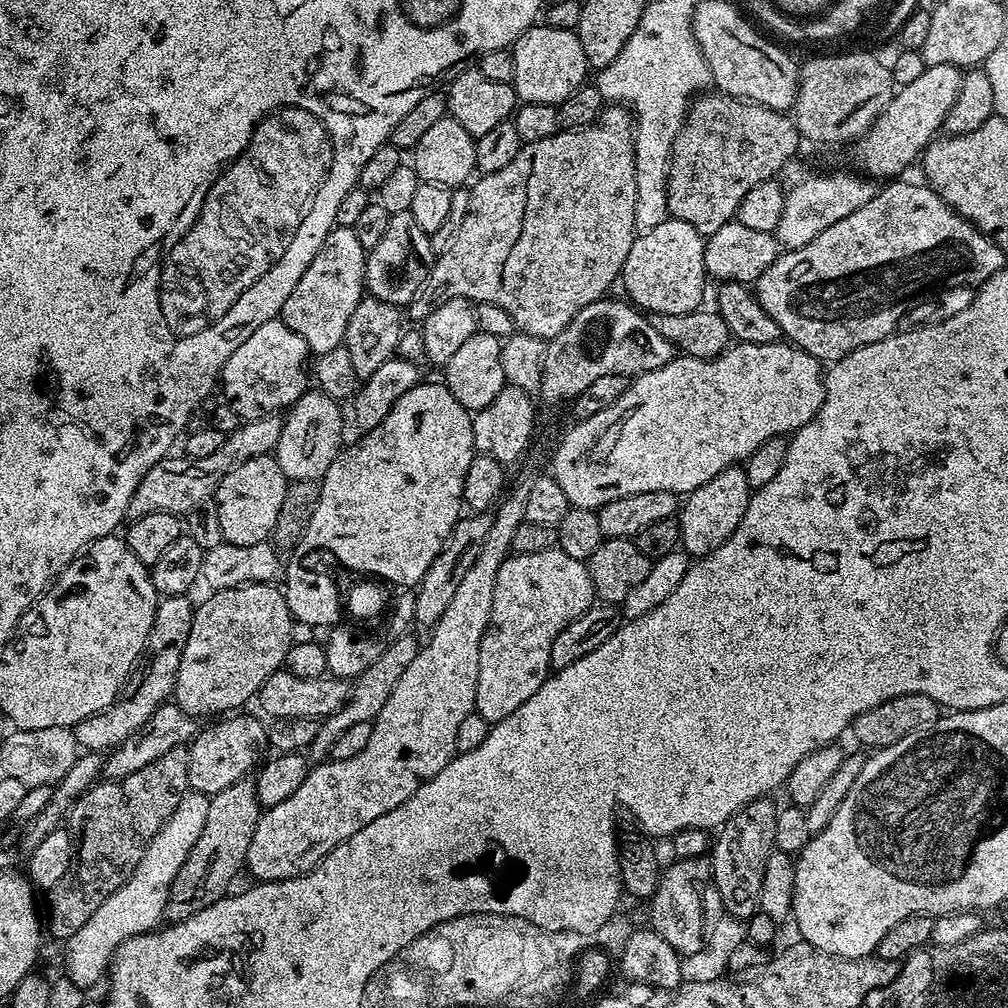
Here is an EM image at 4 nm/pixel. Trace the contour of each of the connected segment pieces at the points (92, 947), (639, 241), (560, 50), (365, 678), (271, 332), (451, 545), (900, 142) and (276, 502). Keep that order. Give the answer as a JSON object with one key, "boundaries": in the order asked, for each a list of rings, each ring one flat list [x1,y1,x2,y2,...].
{"boundaries":[[[189,790,182,802,178,802,174,814,170,814,168,821,158,830,158,834,154,834,127,882,118,890,114,890,114,894,110,894,110,898,106,898,106,902,102,902,98,910,94,910,93,916,78,929,78,934,66,941,66,976,75,986,90,990,99,980,101,983,105,979,116,947,126,942,126,938,153,931,165,919,171,884,182,869,182,864,186,862,191,848,198,841,205,825,208,802,209,797]],[[663,220,654,230,639,233,626,254,622,273,623,295,635,307,651,314,686,314,695,312,704,300,705,237,690,222]],[[533,26,527,28,525,32,516,39,514,47,511,49,512,61,514,62,514,78,512,84,515,87,517,97,523,103,546,102,559,106,564,100,570,98,572,94,581,88,585,83,584,75,590,72,588,59,582,50,582,42,576,37,573,30,558,30,547,26]],[[412,634,402,635,393,640,389,648,382,654,382,658,378,658,378,662,374,662,374,666,370,666,370,670,366,670,361,676,356,677,348,693,348,700,341,706,340,711,334,713,333,716,325,716,320,721,320,729,310,749,313,761,323,762,329,759,334,742,343,731,350,730,350,726,354,726,358,722,375,721,382,706,386,706,386,698,390,698,394,686,398,686,398,678,402,678,406,666,410,666,410,662,414,662,421,647,421,641,419,639,416,641]],[[277,318,266,322,258,326,234,354,230,354,221,370,219,383,222,388,224,384,223,403,230,405,241,421,283,413,309,387,309,373,308,376,304,373,307,364,309,367,310,353,306,342,302,342,283,320]],[[464,514,457,520,452,536,444,544,444,549,430,562,430,570,420,580,414,595,415,623,421,624,424,630,431,629,442,618,442,613,446,611,446,606,454,599,454,593,458,591,462,577,466,575,466,570,474,566,474,558,478,558,478,550,482,550,482,542,486,542,486,534,490,534,492,517,488,514]],[[927,66,915,82,903,85,884,113,855,141,856,160,865,168,863,171,872,178,896,178,907,173,904,171,921,159,924,149,943,129,950,106,954,106,954,98,958,98,961,79,961,69,954,66]],[[272,454,250,458,234,466,234,470,230,470,222,482,218,482,214,493,224,540,234,546,265,543,272,535,274,522,278,522,278,510,282,510,282,498,286,498,289,483,282,466,278,466]]]}

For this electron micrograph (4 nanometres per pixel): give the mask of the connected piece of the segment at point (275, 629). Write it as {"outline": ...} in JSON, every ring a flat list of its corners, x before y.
{"outline":[[275,583,244,584,240,588,221,588,211,593,209,600,199,601,194,622,190,626,190,639,186,650,182,650,182,666,178,666,178,678,174,703,186,714,203,718,216,718,221,714,232,714,248,699,259,693,260,687,270,674,281,671,293,646,291,626,294,621,283,591]]}

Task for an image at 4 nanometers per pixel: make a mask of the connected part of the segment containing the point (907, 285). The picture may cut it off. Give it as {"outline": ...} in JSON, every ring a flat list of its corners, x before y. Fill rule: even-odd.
{"outline":[[896,178,885,183,888,185,884,189,881,187,864,206,859,207,846,218,842,218,840,222,835,222,834,226,827,227,822,234,807,243,806,246,802,246,801,249,781,251,777,255,776,261,755,282,754,291,762,310,766,314,770,314,770,318,774,318,774,322,778,322,781,333,791,343,806,350,815,360,835,362,870,342,878,342,882,338,893,335,901,327,900,319,911,310,912,304,924,304,927,300,934,299,939,292,952,292,955,288,975,290,1006,266,1006,254,1003,250,989,236,979,232,969,220,958,215,950,205,942,202,942,198,933,188,929,188,924,182,911,184,910,181,904,179,908,178]]}

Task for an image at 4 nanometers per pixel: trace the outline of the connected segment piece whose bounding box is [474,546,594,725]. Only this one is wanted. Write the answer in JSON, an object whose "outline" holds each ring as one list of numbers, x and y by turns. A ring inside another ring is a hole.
{"outline":[[559,546,542,550,539,554,512,554,502,562,498,570,498,582,494,582,494,606,490,610,490,622,478,650,478,690,476,691,475,712,486,718,489,725,514,714,522,702,530,698,546,682,552,663,550,650,554,638,570,626,587,608,594,603,592,579,587,563,578,558,570,558]]}

